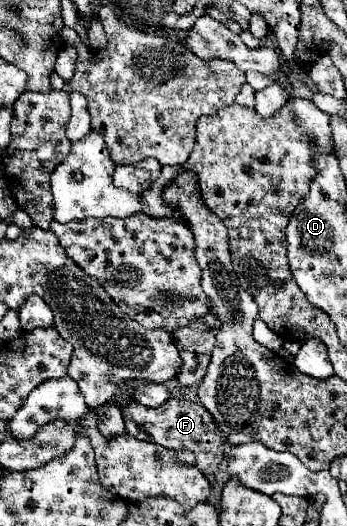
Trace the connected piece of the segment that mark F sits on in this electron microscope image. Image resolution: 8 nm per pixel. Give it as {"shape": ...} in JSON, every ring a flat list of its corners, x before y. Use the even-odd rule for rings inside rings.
{"shape":[[176,397,156,409,150,409,150,407,144,407,138,403,130,403,122,411,122,417,124,417,128,433,134,435,136,439,152,441,152,443,158,443,158,445,164,445,170,449,178,449,178,451,192,451,196,457,196,467,204,475,216,473,222,459,224,459,226,439,222,437,222,433,214,425,214,419,210,417,210,413,200,403,176,399]]}

